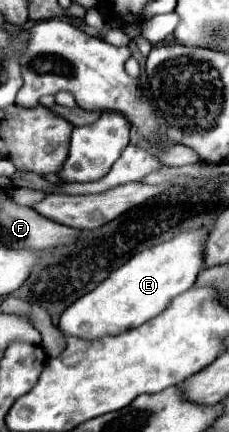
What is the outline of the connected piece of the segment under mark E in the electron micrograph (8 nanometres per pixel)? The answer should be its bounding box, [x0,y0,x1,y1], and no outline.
[57,227,205,341]

